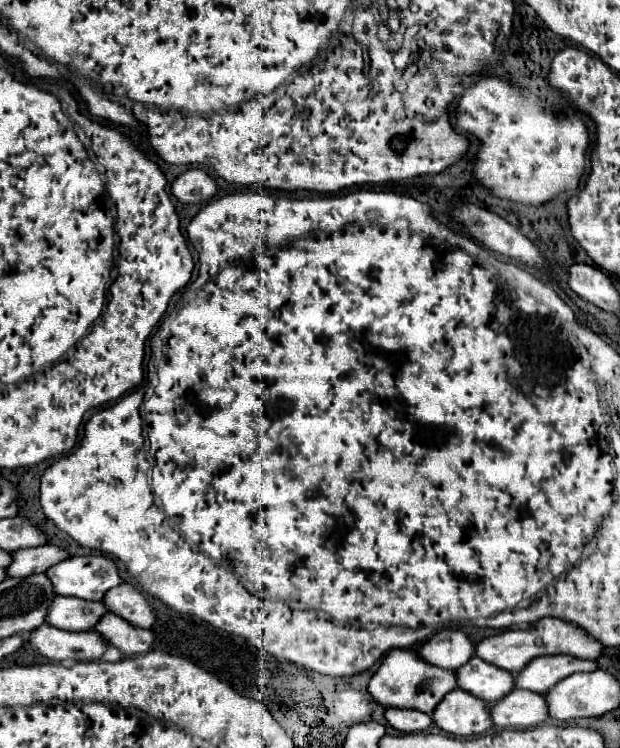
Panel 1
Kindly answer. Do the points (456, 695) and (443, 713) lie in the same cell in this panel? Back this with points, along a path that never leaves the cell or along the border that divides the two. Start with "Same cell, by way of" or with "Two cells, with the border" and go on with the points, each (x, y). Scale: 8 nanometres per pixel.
Same cell, by way of (454, 708)

